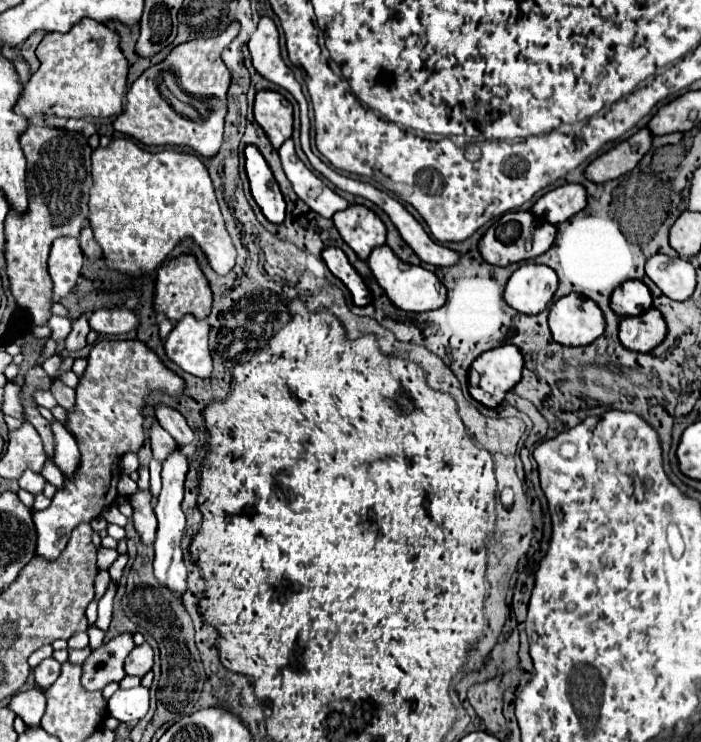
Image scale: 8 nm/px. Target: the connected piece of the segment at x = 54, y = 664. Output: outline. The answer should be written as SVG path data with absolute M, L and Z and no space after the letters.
M52 657L44 659L36 669L34 669L34 679L36 679L36 687L40 687L42 691L48 689L60 675L60 663Z

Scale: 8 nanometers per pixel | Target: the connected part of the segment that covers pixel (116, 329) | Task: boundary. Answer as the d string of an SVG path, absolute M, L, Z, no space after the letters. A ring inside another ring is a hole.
M100 309L90 315L90 327L102 335L128 333L138 325L136 313L130 309Z

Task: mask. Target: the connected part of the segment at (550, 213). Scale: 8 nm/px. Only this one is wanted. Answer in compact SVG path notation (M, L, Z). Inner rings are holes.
M562 185L542 195L530 209L532 215L548 223L568 221L586 207L586 189L582 185Z

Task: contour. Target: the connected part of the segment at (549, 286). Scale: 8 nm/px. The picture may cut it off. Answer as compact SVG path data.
M526 263L506 283L504 301L524 315L536 315L548 307L558 287L556 273L546 265Z

